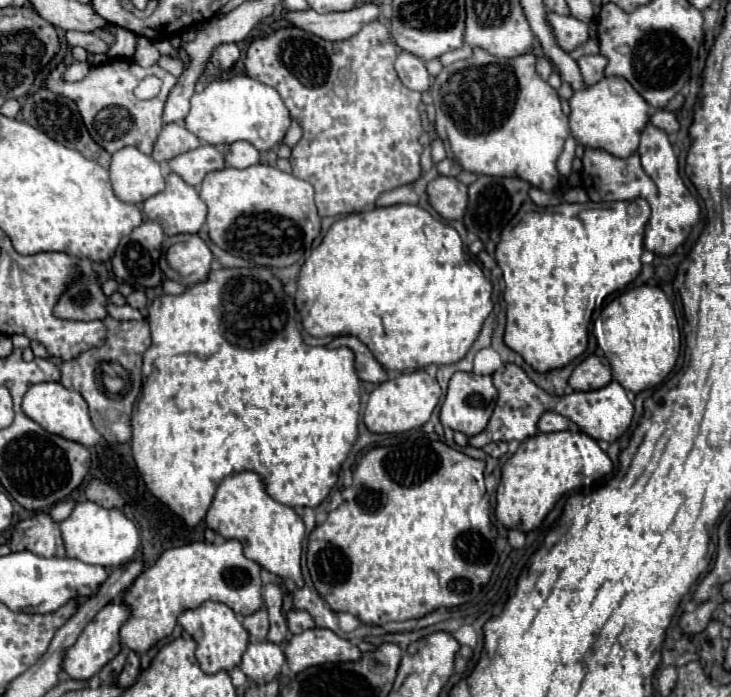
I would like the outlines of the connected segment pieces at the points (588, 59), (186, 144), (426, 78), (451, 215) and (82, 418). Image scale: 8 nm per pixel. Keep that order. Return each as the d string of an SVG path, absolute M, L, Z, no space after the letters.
M584 55L578 61L582 79L586 85L594 85L604 77L604 67L606 67L606 57L602 55Z
M168 123L164 125L164 129L160 131L154 143L152 157L158 163L162 163L162 161L168 161L170 157L176 157L178 153L186 153L200 145L202 145L200 139L194 133L190 133L182 123Z
M400 51L398 57L396 57L394 67L396 67L396 73L400 75L402 83L404 83L408 89L420 91L420 93L424 93L424 91L430 89L432 79L430 79L430 75L428 75L428 71L426 71L426 65L424 65L424 61L422 61L420 57L416 57L414 53Z
M440 175L428 185L428 201L444 219L462 219L468 205L468 187L454 177Z
M36 383L36 385L32 385L22 399L22 411L32 421L42 425L48 433L82 443L86 447L92 447L102 439L100 433L92 427L92 421L88 415L88 405L86 405L84 397L76 391L68 391L62 383Z

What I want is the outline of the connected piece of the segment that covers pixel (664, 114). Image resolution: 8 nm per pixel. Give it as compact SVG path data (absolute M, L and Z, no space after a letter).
M666 109L656 111L656 113L652 115L652 119L650 119L650 121L652 121L654 125L658 125L660 129L666 129L666 133L668 133L668 135L680 129L680 123L678 123L678 119L676 119L676 113L666 111Z

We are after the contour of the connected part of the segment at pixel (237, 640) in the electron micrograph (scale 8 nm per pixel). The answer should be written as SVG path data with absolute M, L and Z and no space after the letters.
M206 601L204 605L196 609L188 609L178 617L178 623L184 627L184 631L194 637L198 643L196 659L200 663L200 669L204 673L218 673L218 671L230 671L232 667L240 665L242 653L248 645L248 631L242 625L242 619L224 603Z

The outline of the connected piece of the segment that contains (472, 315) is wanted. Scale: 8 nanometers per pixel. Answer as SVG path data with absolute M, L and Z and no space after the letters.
M392 205L352 213L336 221L304 261L294 299L308 335L354 335L368 345L388 371L406 371L430 363L460 361L492 311L490 293L490 279L464 255L462 239L454 227L434 219L420 205Z

